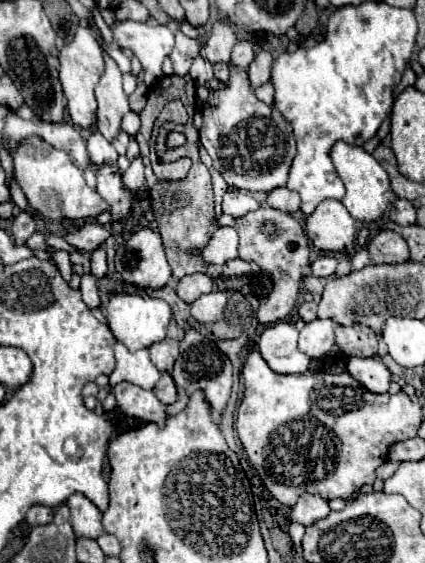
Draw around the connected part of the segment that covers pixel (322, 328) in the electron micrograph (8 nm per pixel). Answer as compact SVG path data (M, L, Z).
M315 319L307 323L299 335L299 351L309 355L311 359L323 357L335 345L333 329L335 323L331 319Z

